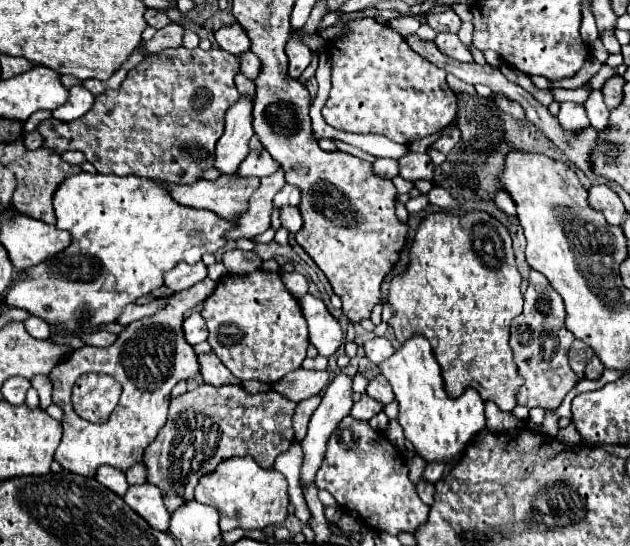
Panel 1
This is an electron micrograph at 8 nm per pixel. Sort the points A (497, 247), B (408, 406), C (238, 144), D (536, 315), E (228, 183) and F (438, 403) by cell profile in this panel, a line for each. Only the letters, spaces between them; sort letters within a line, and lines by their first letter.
A
B F
C
D
E

